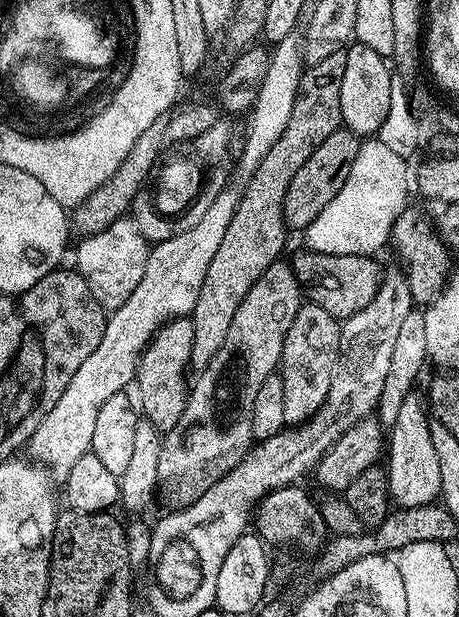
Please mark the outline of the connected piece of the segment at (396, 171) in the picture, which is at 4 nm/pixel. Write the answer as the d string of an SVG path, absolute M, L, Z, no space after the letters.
M371 137L364 140L358 149L357 158L350 166L348 180L342 185L337 196L325 207L324 212L307 227L305 238L308 248L313 251L329 253L333 256L374 256L376 252L390 242L394 234L396 221L402 216L408 207L407 199L411 194L411 171L408 160L401 156L389 145Z

